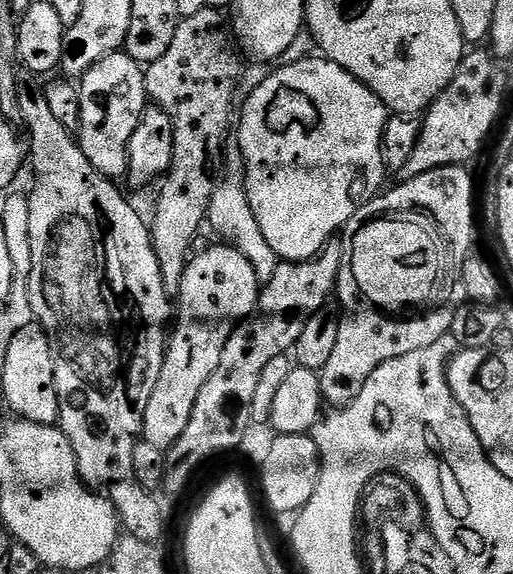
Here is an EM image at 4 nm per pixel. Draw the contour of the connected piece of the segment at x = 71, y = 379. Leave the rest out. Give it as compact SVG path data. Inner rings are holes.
M24 74L17 82L17 98L19 107L22 109L23 127L28 128L26 140L30 145L30 172L36 181L32 184L32 192L27 193L28 209L30 210L30 278L28 279L28 293L30 294L30 306L35 323L44 329L50 342L50 350L54 358L54 386L58 394L58 406L60 407L60 418L58 427L66 434L70 451L76 459L76 468L80 472L80 478L93 492L110 501L116 508L116 515L120 517L120 527L127 535L134 538L142 538L142 542L156 544L159 536L164 532L164 512L156 505L156 496L145 490L134 478L134 446L141 443L144 430L144 419L146 418L146 405L150 402L150 394L154 394L154 386L158 382L158 374L162 374L162 362L166 351L166 329L170 324L170 317L173 315L173 305L166 286L162 282L162 270L158 266L156 251L152 245L152 234L149 225L128 205L128 200L116 189L117 185L107 178L97 176L94 166L86 158L73 136L60 122L58 117L50 111L44 93L45 85L39 84L37 77L32 74Z

